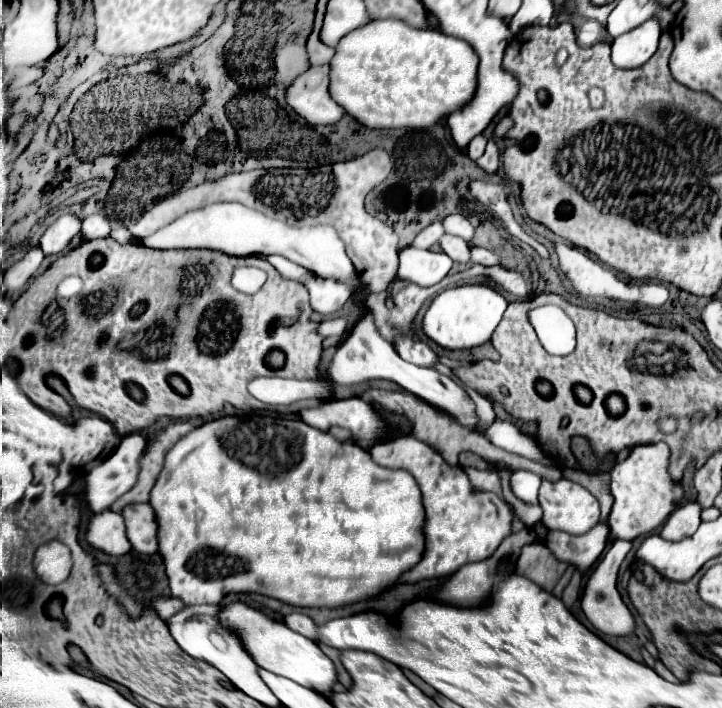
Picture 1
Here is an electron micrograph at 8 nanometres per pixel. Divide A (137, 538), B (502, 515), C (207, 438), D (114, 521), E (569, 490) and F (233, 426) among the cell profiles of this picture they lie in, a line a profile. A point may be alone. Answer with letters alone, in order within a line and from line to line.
A
B
C F
D
E

